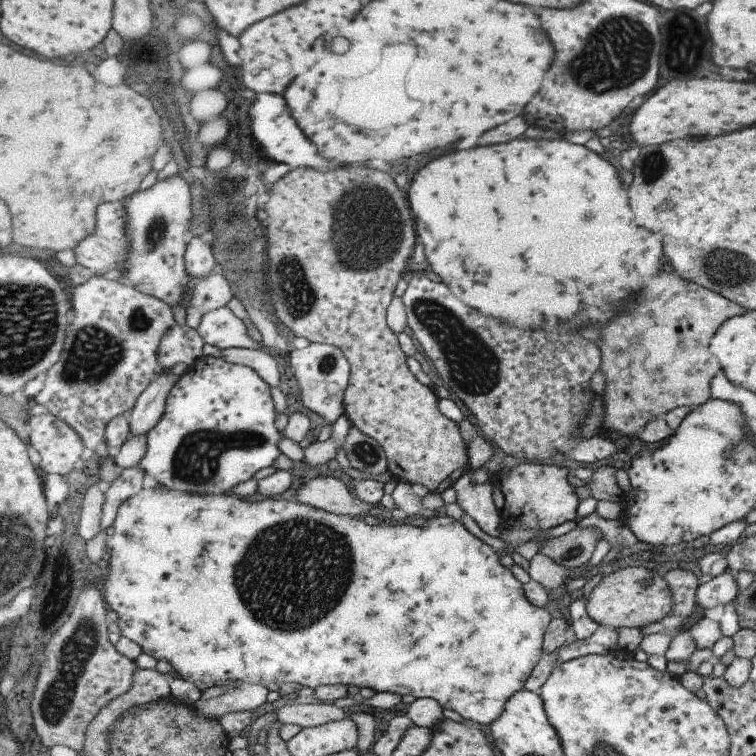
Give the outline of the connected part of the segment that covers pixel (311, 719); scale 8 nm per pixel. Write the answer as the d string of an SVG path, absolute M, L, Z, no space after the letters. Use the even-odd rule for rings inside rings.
M297 704L281 707L277 719L282 723L295 723L302 728L318 727L347 718L345 708L330 704Z

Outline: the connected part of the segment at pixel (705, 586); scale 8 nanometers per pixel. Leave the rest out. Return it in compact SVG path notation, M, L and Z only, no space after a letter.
M729 572L721 573L712 579L703 580L697 591L698 605L713 608L717 604L731 603L738 592L736 580Z

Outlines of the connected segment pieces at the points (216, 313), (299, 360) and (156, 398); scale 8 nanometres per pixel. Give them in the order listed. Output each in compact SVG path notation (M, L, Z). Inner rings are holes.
M229 307L210 310L202 318L199 328L195 328L209 345L221 350L233 347L260 349L262 342L249 338L243 318L239 318Z
M311 343L288 352L300 388L303 406L322 416L332 428L345 412L345 397L351 381L352 366L341 347L327 343Z
M158 371L152 384L138 398L136 408L129 414L131 435L147 435L152 428L159 424L161 417L165 414L169 395L177 380L178 377L171 371Z

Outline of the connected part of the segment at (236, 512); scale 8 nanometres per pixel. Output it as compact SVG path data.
M147 483L143 489L137 494L130 496L119 507L117 518L115 519L112 533L109 536L109 547L111 556L109 560L110 573L108 579L105 581L105 598L109 602L109 606L119 616L118 624L120 625L121 636L129 637L133 642L141 646L144 652L153 656L156 660L167 660L173 668L174 673L177 673L180 678L185 678L188 681L199 684L199 680L203 684L207 684L207 688L215 686L216 684L224 684L228 682L241 683L261 683L271 684L276 682L298 682L302 686L308 686L316 689L321 685L345 685L351 684L357 687L371 688L376 693L393 693L399 696L411 694L415 699L429 698L438 700L443 708L449 708L457 712L463 719L468 721L475 721L478 724L487 724L490 726L492 722L504 713L505 707L508 704L509 698L519 692L521 689L526 688L526 682L532 676L535 665L542 659L544 649L544 638L548 632L550 622L553 620L551 614L543 607L535 606L529 599L524 589L524 584L517 580L517 576L511 572L503 563L501 551L495 551L491 545L483 540L479 540L475 534L471 534L465 524L459 519L452 516L447 516L441 511L435 517L425 520L422 526L413 526L413 524L385 524L380 522L378 525L367 524L363 520L358 520L351 515L338 515L323 512L323 510L312 507L311 505L297 501L295 498L291 502L287 502L283 498L264 498L257 500L241 500L237 496L231 496L231 492L217 494L217 496L205 496L204 494L188 493L179 490L175 487L166 487Z

